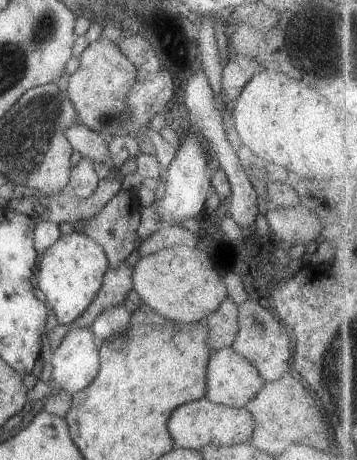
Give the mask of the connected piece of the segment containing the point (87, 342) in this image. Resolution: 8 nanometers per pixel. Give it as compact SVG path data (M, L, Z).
M69 329L50 356L51 385L69 394L83 390L97 376L98 347L90 329Z

